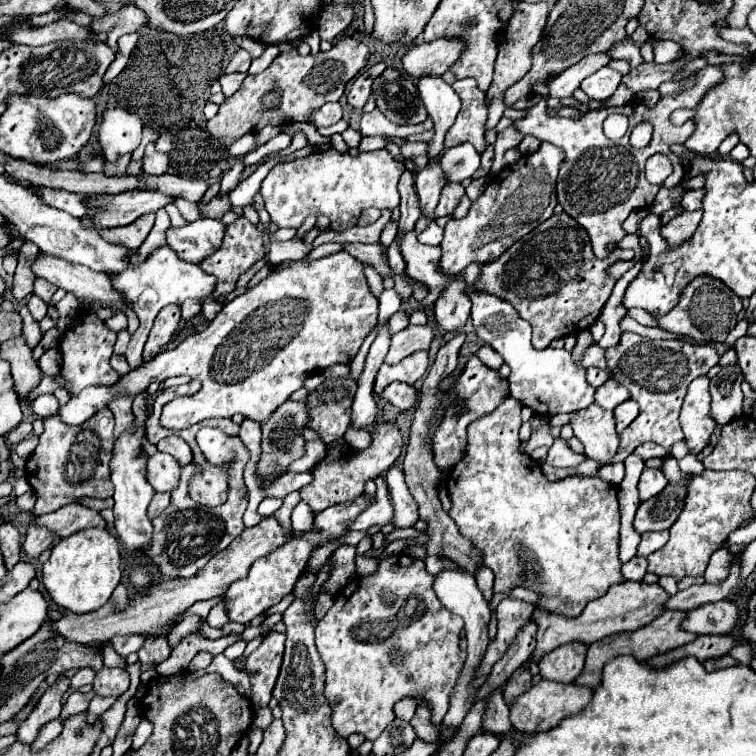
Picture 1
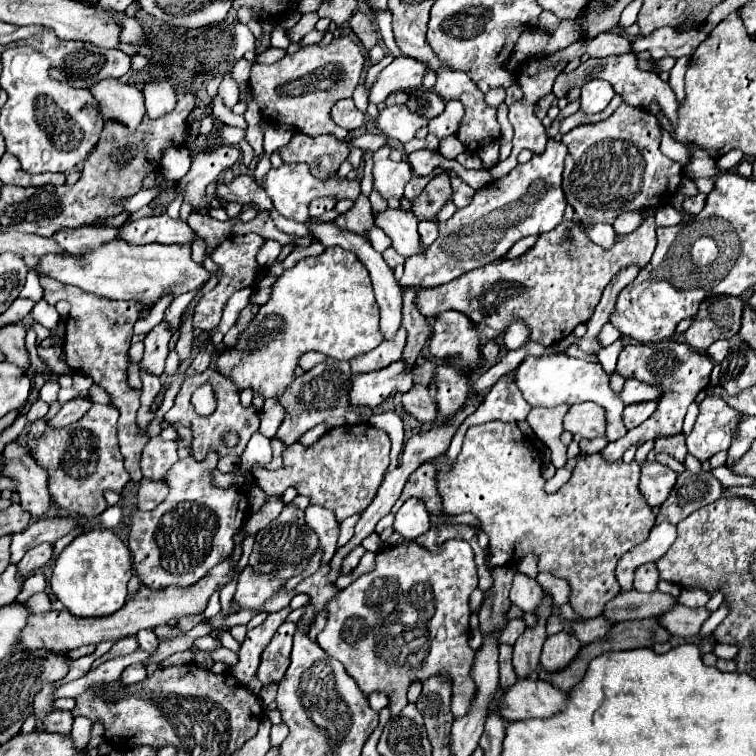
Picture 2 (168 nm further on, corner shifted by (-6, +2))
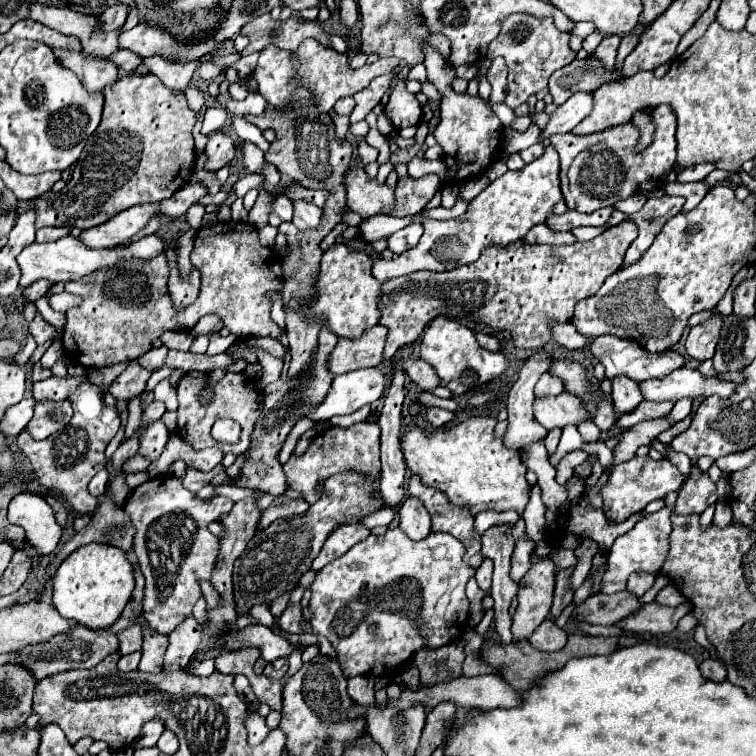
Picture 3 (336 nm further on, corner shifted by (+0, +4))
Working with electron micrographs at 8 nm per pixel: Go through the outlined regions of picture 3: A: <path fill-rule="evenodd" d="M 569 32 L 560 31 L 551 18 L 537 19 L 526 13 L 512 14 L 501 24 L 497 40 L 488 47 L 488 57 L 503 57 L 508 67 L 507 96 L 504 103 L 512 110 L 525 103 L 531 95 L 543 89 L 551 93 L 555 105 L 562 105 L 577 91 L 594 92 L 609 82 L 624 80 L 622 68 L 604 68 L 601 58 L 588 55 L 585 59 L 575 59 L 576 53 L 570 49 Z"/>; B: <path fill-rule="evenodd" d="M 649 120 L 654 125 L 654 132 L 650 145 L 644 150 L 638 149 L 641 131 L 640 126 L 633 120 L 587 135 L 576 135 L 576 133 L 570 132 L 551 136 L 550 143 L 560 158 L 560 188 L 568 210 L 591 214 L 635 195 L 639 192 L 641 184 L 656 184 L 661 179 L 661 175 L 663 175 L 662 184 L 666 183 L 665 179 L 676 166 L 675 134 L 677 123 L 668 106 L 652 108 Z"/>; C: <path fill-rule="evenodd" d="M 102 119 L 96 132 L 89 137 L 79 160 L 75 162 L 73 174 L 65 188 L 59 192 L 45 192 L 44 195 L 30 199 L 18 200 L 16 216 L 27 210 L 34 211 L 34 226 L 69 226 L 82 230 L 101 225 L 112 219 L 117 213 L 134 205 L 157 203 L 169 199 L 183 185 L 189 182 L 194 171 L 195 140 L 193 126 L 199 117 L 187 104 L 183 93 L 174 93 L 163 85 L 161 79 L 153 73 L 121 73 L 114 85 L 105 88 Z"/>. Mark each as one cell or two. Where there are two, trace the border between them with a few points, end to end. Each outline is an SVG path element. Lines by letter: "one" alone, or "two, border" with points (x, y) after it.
A: two, border (574, 59), (563, 67), (557, 68), (548, 77), (547, 88)
B: one
C: one

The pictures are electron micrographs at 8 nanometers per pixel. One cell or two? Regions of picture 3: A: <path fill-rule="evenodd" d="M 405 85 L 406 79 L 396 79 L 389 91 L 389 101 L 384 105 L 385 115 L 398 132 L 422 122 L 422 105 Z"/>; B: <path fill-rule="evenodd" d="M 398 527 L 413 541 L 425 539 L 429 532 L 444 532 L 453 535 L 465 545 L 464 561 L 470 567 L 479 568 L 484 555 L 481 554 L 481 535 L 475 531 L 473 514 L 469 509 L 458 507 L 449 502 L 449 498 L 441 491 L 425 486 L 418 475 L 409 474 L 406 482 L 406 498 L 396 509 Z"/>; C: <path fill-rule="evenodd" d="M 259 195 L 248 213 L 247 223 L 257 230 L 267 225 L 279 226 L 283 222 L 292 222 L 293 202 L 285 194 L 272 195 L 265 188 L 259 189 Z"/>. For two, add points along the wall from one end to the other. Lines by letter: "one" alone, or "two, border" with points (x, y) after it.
A: one
B: two, border (406, 496), (413, 496), (422, 503), (423, 508), (430, 517), (430, 529), (432, 531)
C: two, border (271, 194), (270, 209), (267, 214), (268, 224)

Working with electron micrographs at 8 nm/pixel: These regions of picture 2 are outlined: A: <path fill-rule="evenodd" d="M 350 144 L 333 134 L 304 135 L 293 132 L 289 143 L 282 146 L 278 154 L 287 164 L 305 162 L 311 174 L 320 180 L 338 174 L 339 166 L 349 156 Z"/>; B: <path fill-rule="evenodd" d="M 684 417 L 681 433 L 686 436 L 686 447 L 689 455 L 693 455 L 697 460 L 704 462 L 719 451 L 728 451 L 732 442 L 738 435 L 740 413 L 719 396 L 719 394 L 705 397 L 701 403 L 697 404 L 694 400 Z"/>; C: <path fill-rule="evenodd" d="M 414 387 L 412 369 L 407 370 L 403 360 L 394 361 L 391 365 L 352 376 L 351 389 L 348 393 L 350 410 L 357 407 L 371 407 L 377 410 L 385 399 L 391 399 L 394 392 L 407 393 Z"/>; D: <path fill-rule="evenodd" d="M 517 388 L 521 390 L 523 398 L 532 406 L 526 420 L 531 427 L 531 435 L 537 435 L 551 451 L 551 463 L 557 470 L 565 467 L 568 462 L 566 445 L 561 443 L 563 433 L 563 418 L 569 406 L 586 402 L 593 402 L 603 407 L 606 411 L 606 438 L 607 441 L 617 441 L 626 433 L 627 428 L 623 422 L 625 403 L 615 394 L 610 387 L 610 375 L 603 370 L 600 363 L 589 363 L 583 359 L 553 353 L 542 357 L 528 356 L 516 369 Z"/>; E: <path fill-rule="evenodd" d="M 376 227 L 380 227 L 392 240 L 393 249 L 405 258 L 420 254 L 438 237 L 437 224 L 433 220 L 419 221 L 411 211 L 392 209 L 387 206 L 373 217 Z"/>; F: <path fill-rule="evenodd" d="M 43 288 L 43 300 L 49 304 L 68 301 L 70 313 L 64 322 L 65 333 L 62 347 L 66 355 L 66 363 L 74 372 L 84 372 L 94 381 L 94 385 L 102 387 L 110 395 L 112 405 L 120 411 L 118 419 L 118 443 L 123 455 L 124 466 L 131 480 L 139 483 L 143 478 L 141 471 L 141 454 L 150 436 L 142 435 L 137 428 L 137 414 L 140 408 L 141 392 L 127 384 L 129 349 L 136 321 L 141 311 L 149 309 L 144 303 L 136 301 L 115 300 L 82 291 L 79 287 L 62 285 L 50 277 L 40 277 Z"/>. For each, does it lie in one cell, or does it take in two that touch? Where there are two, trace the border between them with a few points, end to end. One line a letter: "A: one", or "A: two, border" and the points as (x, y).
A: one
B: two, border (698, 404), (694, 425), (686, 437)
C: one
D: two, border (568, 406), (562, 403), (557, 406), (538, 405), (532, 407)
E: two, border (420, 221), (417, 224), (417, 232), (420, 243), (424, 247)
F: one

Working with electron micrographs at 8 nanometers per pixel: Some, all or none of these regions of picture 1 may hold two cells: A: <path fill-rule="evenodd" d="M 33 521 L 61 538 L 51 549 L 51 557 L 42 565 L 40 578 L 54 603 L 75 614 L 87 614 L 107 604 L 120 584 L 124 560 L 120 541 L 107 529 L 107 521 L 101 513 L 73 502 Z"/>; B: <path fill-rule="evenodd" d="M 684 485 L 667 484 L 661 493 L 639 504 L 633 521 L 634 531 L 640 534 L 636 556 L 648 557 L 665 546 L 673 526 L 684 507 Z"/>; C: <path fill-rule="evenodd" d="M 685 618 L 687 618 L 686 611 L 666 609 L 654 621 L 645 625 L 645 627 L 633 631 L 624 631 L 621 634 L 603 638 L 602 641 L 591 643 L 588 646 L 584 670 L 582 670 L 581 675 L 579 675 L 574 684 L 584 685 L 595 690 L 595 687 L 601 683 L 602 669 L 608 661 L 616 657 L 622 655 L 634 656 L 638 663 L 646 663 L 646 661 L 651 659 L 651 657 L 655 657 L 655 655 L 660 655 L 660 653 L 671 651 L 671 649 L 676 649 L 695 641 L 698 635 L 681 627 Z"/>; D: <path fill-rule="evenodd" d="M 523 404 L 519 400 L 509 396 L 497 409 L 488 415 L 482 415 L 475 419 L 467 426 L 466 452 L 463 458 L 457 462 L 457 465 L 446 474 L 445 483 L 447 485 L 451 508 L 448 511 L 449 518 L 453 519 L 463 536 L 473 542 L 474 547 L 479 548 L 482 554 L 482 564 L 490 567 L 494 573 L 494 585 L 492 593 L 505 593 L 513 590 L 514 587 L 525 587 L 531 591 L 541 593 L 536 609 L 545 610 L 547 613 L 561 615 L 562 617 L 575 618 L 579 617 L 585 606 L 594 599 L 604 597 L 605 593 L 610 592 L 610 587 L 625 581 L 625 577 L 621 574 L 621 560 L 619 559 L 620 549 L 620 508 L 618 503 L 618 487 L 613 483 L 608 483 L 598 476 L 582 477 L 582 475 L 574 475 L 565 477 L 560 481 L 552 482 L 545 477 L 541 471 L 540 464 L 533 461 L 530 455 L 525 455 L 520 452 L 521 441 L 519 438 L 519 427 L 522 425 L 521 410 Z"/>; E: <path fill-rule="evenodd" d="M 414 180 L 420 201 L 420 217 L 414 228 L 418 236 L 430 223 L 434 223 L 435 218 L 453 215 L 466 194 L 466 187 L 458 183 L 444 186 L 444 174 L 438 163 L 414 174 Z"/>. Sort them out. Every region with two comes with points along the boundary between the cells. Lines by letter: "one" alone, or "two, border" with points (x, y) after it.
A: two, border (106, 528), (90, 526), (61, 538)
B: two, border (669, 530), (648, 531), (640, 535)
C: one
D: one
E: two, border (443, 185), (433, 211), (434, 218)

